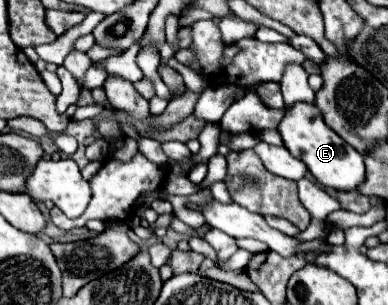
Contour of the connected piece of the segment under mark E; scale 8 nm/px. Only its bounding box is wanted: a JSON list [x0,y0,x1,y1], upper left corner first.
[278,104,364,190]

